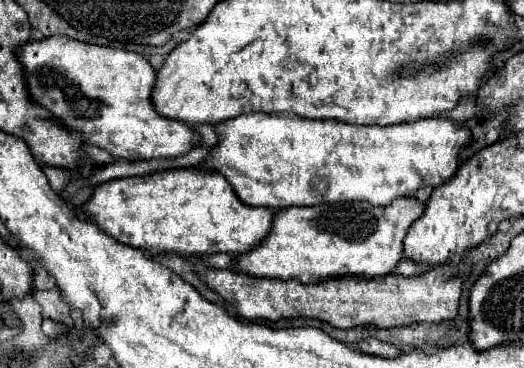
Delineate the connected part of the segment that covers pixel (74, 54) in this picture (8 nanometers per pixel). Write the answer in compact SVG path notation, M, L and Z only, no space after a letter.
M50 36L40 42L26 42L20 62L30 96L50 110L62 126L78 130L88 144L104 148L114 158L130 162L178 158L200 144L192 126L156 112L152 104L156 70L138 52Z

